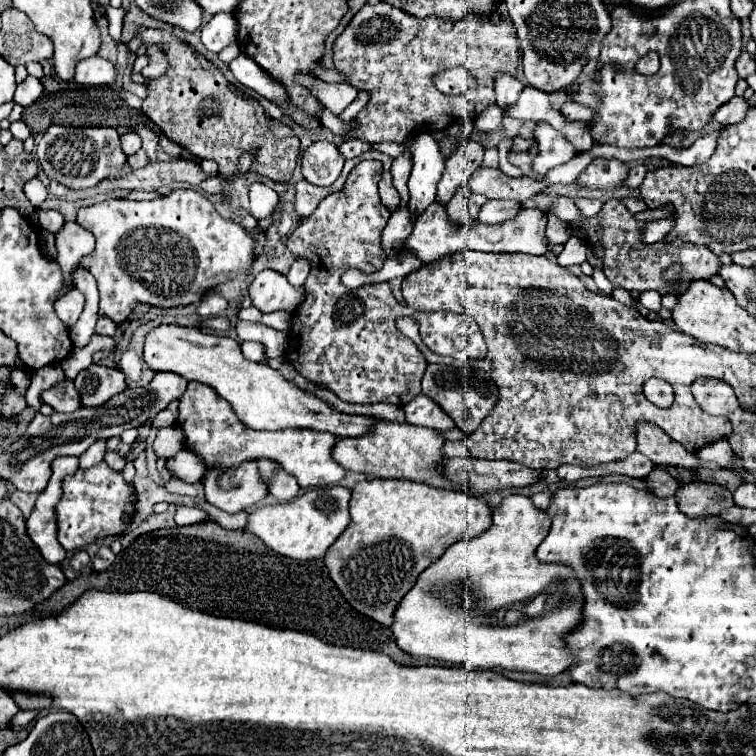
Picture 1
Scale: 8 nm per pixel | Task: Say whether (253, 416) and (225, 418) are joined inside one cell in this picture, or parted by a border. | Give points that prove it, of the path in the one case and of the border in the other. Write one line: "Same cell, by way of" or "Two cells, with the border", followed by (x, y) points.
Two cells, with the border (188, 382), (198, 381), (216, 389), (216, 392), (220, 393), (233, 406), (237, 417), (250, 428), (258, 430), (301, 428), (331, 433)

